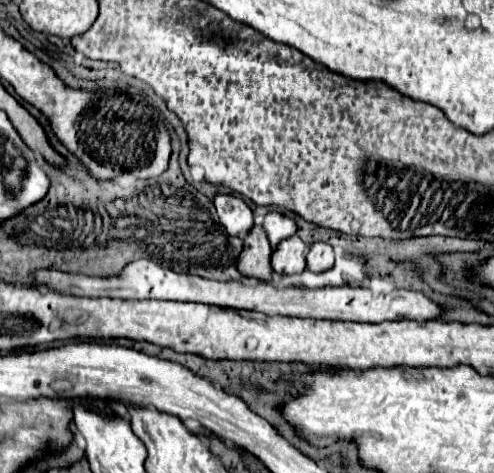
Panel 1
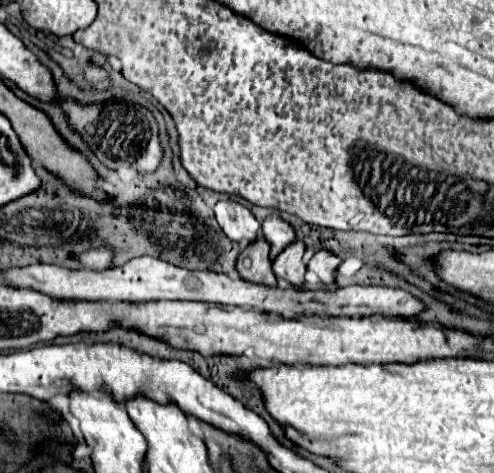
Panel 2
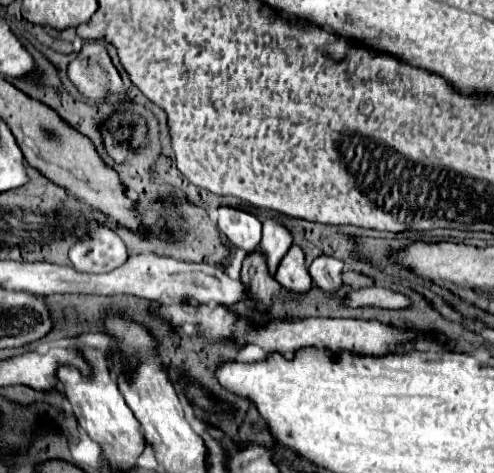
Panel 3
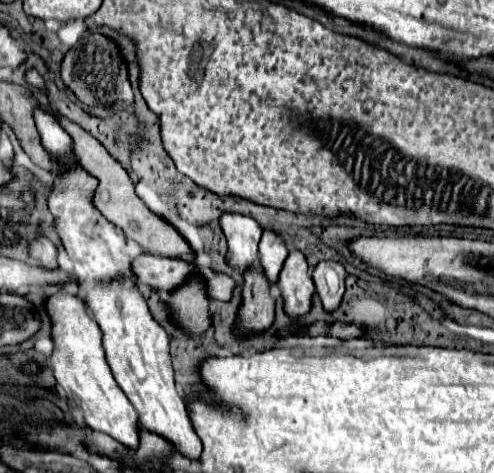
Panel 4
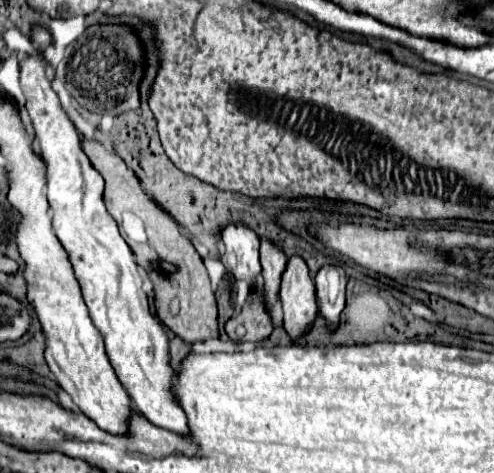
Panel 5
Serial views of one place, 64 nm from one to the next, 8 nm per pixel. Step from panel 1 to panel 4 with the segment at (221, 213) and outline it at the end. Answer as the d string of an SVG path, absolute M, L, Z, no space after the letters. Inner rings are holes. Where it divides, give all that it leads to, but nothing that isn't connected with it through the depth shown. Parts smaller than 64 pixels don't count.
M224 214L220 224L228 242L226 262L232 268L242 270L258 266L258 242L262 234L260 226L242 214Z

